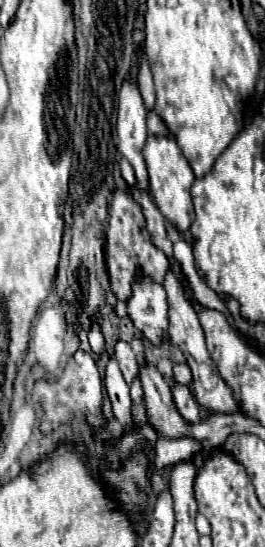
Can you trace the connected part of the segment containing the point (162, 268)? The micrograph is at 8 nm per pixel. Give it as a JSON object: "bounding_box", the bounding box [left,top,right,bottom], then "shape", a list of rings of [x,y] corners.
{"bounding_box":[106,190,170,302],"shape":[[[116,190],[112,200],[110,200],[110,220],[108,220],[108,232],[106,232],[106,240],[108,240],[108,248],[106,248],[106,268],[110,274],[110,286],[114,296],[120,302],[126,302],[132,294],[130,286],[136,280],[136,270],[140,268],[144,274],[148,274],[150,278],[154,278],[156,282],[162,282],[170,262],[166,258],[166,254],[162,250],[158,250],[152,244],[152,236],[146,228],[146,218],[142,214],[142,208],[138,206],[138,202],[134,202],[132,196],[128,196],[122,190]]]}

